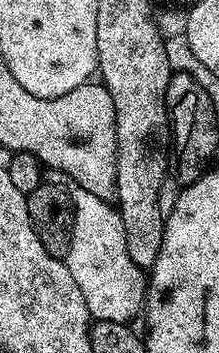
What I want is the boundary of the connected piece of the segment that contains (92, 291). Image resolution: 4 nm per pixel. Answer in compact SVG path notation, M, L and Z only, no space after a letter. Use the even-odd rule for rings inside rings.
M74 189L72 196L73 235L67 259L71 276L75 276L75 284L79 284L79 292L83 292L83 300L96 321L132 323L145 305L147 274L131 260L121 215L110 203L86 190Z

